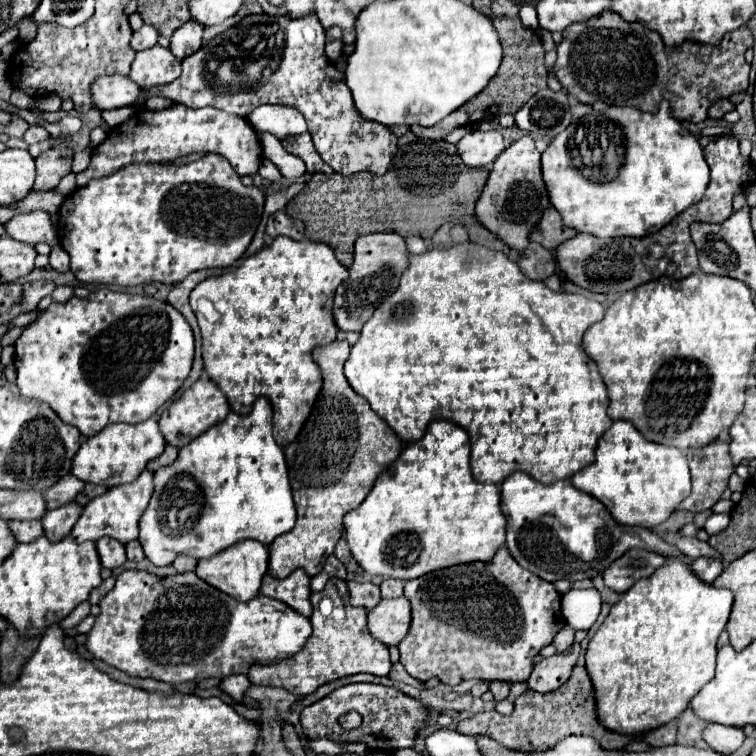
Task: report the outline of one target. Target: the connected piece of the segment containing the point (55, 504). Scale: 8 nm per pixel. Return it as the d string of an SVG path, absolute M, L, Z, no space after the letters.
M72 474L64 476L58 484L54 484L52 488L48 488L48 490L44 492L44 500L46 500L46 504L48 504L48 510L60 508L60 506L72 502L82 488L84 488L84 482L82 482L82 480L78 480L78 478L72 476Z

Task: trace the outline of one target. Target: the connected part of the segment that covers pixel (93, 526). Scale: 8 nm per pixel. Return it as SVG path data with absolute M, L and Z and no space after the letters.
M144 470L136 482L130 482L130 484L120 484L120 486L112 486L108 488L102 496L96 496L92 498L86 506L84 506L84 512L82 516L78 518L76 526L72 528L70 536L76 540L76 542L84 542L84 540L100 540L104 536L110 536L110 538L116 538L120 544L128 544L132 540L138 538L138 520L142 516L142 512L146 510L148 506L148 500L154 492L154 472L150 470Z

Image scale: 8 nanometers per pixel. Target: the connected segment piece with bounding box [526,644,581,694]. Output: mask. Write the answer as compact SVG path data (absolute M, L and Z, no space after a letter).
M574 644L572 648L570 652L562 652L562 654L540 660L534 666L530 678L526 680L528 688L542 692L542 694L560 688L560 684L568 680L581 652L580 644Z

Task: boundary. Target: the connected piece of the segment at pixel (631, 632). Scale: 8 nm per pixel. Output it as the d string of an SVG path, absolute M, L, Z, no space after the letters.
M668 558L650 578L624 592L586 650L586 670L596 688L596 716L604 720L604 728L620 734L640 734L678 718L692 696L714 676L716 640L726 628L732 602L734 594L730 590L704 584L680 558Z

